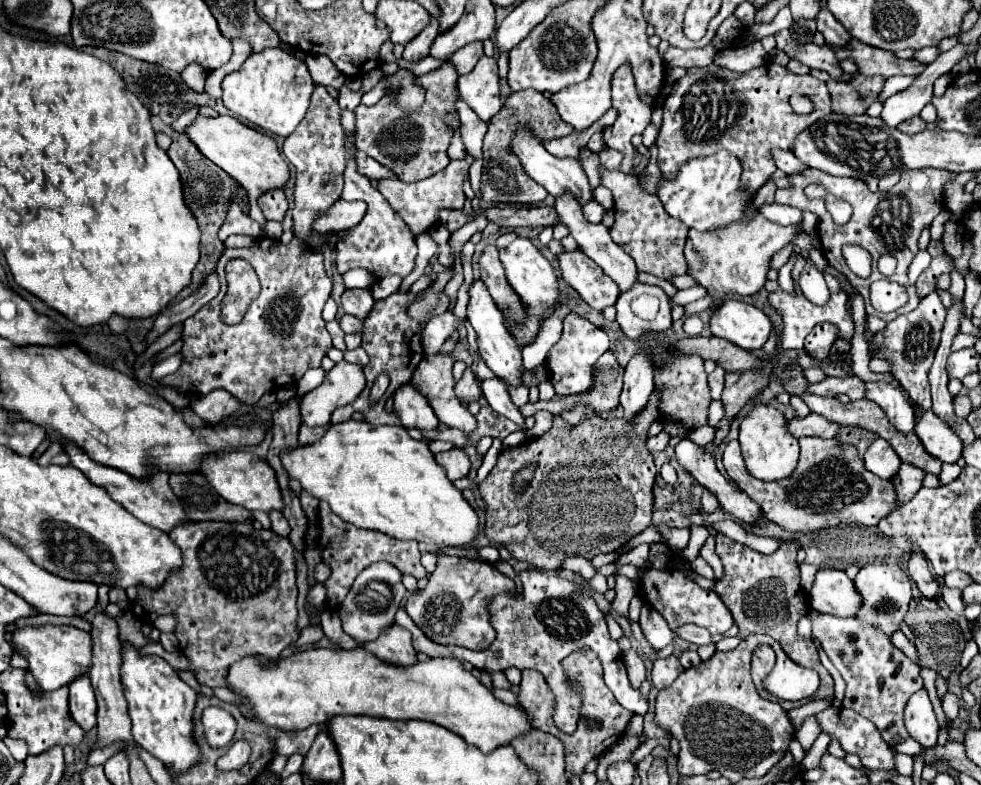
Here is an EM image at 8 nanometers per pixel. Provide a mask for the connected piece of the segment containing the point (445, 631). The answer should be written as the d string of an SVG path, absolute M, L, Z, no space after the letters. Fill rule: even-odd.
M441 553L437 557L437 569L431 573L427 587L419 595L409 597L405 609L415 625L435 643L461 645L467 649L487 649L495 639L489 603L503 591L513 593L515 583L505 577L493 563L477 559L473 561L467 557L449 557Z

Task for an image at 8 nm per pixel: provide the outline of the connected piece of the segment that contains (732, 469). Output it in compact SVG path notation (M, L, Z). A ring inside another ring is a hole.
M801 437L801 455L795 471L775 483L765 483L747 471L741 455L739 441L729 441L723 453L723 465L727 475L751 497L759 503L761 511L767 519L789 531L811 533L825 527L835 527L839 523L859 523L859 525L877 525L891 511L899 509L899 501L895 495L893 481L879 479L869 473L863 461L857 457L855 445L841 445L835 439L819 439L819 437Z

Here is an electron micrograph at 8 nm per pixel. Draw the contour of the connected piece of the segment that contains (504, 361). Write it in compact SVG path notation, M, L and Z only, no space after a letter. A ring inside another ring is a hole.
M475 279L469 287L469 305L467 305L467 319L471 327L477 333L477 345L479 345L479 357L487 363L487 367L509 385L521 385L519 381L519 369L521 369L521 347L511 339L511 333L507 331L507 323L495 301L491 299L485 283L481 279Z

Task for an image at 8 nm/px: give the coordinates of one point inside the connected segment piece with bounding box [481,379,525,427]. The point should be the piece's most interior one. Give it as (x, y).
(496, 393)

